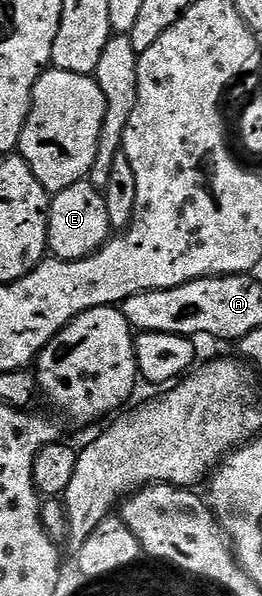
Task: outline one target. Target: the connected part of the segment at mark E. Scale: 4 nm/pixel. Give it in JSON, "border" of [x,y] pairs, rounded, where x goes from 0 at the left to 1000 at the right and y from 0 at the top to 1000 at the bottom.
{"border":[[[347,304],[286,307],[267,317],[237,317],[195,329],[183,342],[183,421],[218,435],[282,438],[363,428],[431,393],[420,364],[405,359],[405,337],[385,315],[363,314]]]}

